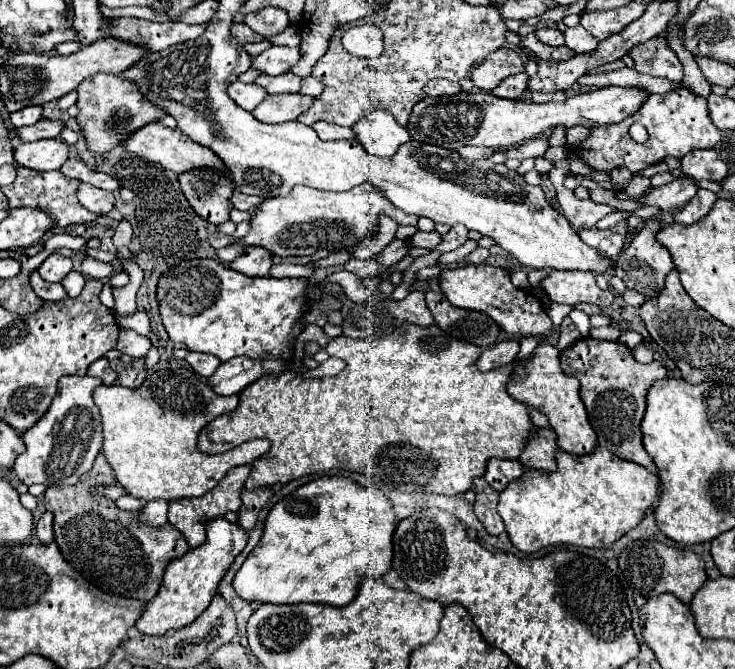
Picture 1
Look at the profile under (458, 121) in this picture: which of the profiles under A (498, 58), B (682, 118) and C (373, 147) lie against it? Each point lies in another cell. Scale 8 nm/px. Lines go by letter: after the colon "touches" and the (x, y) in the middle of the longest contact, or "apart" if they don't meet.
A: touches (483, 90)
B: touches (622, 119)
C: touches (408, 132)

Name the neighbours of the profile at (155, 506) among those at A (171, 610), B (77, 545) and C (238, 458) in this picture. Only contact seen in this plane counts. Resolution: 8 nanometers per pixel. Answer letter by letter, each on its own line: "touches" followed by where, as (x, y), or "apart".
A: apart
B: touches (147, 524)
C: touches (158, 499)

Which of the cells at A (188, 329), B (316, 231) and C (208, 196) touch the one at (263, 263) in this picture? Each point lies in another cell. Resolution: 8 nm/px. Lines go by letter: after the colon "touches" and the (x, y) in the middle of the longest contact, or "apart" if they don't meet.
A: touches (245, 273)
B: touches (261, 247)
C: apart

